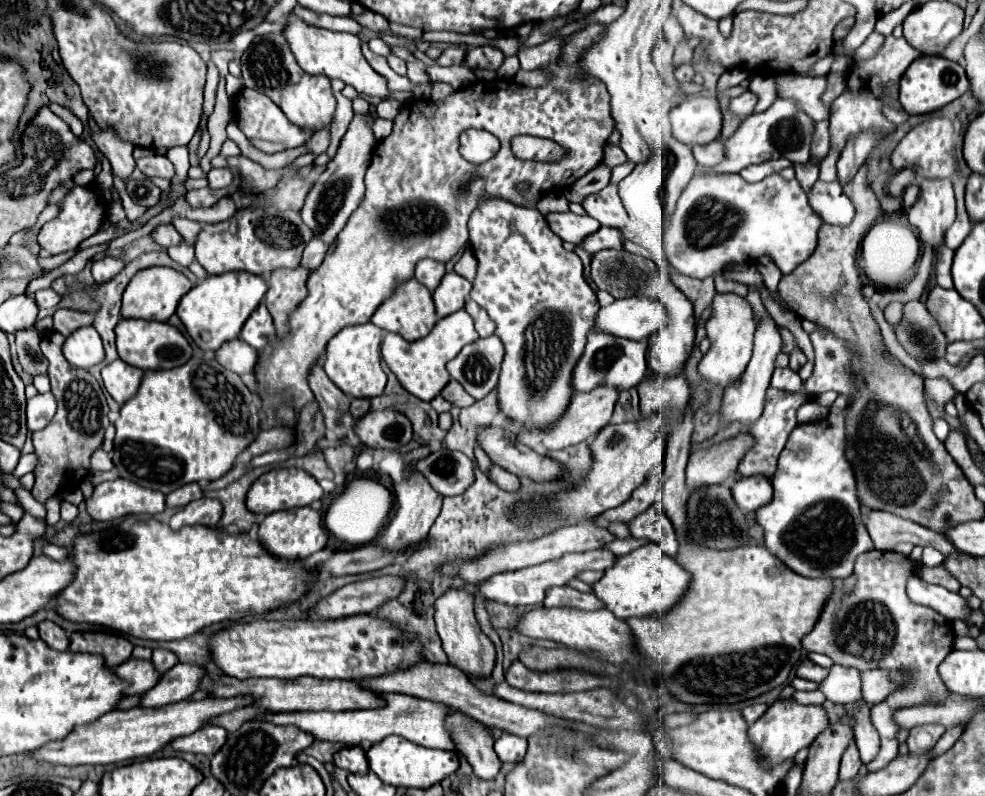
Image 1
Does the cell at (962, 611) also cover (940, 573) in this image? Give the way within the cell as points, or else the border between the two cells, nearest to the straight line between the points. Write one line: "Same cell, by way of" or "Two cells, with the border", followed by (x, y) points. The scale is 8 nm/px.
Two cells, with the border (916, 573), (917, 576), (920, 576), (928, 583), (941, 585), (951, 592), (958, 592)

